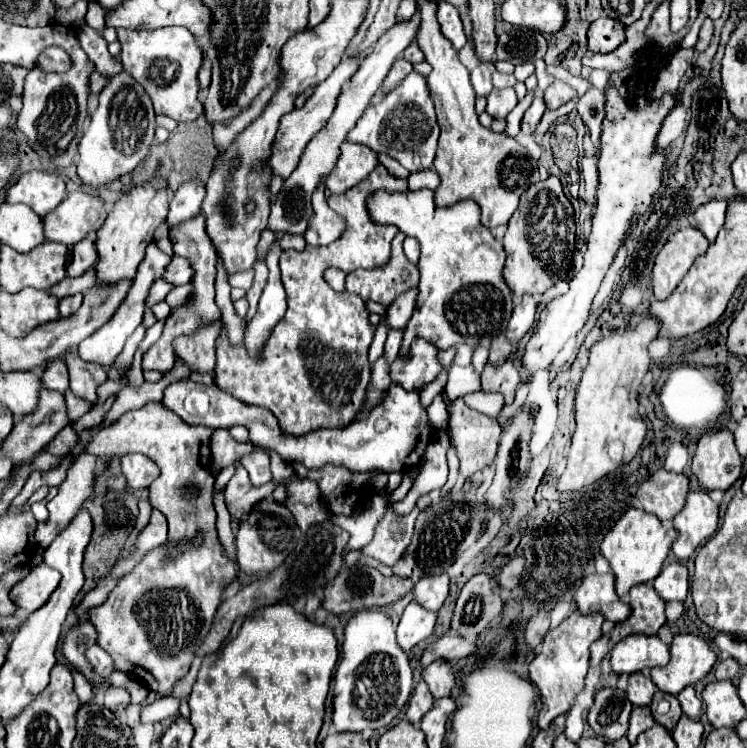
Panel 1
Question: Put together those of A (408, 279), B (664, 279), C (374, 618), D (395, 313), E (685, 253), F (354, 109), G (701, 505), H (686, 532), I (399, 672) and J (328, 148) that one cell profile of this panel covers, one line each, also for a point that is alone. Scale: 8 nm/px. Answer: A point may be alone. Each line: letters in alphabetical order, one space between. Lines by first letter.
A
B E
C I
D
F J
G H

